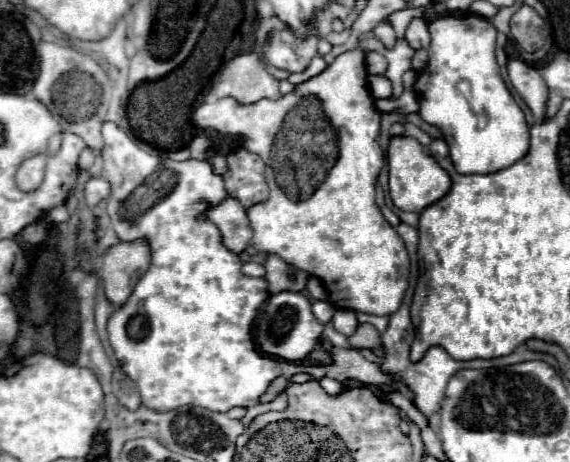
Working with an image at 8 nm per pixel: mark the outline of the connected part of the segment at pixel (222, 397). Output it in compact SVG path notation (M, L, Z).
M104 123L102 127L102 135L104 135L104 149L102 149L102 159L104 159L104 177L106 181L112 185L112 191L110 191L110 197L108 197L108 215L110 215L110 223L118 235L120 241L136 241L136 239L146 239L148 245L150 245L150 267L148 271L140 277L140 281L136 283L130 299L126 301L124 307L116 309L114 315L110 317L108 321L108 339L110 339L110 345L114 349L114 355L116 359L120 361L120 367L122 371L132 379L136 381L138 385L138 391L140 391L140 397L142 397L142 403L148 407L148 409L154 409L154 411L170 411L170 409L176 409L176 407L182 407L182 405L194 405L194 407L204 407L204 409L210 409L210 411L218 411L218 413L226 413L228 409L232 407L252 407L258 403L260 395L268 389L268 385L281 374L281 361L276 357L271 357L262 353L256 343L254 343L254 335L252 335L252 329L254 329L254 323L256 323L256 317L260 313L260 307L264 305L264 301L270 297L268 295L268 283L266 279L262 277L246 277L240 267L242 267L242 261L236 253L228 251L222 243L222 237L220 237L220 229L206 217L206 209L222 203L228 193L224 189L224 179L220 175L212 175L212 167L208 167L206 161L196 161L196 159L188 159L188 161L172 161L172 159L160 159L158 155L150 155L146 151L142 151L134 141L130 141L130 137L120 129L116 127L114 123Z

